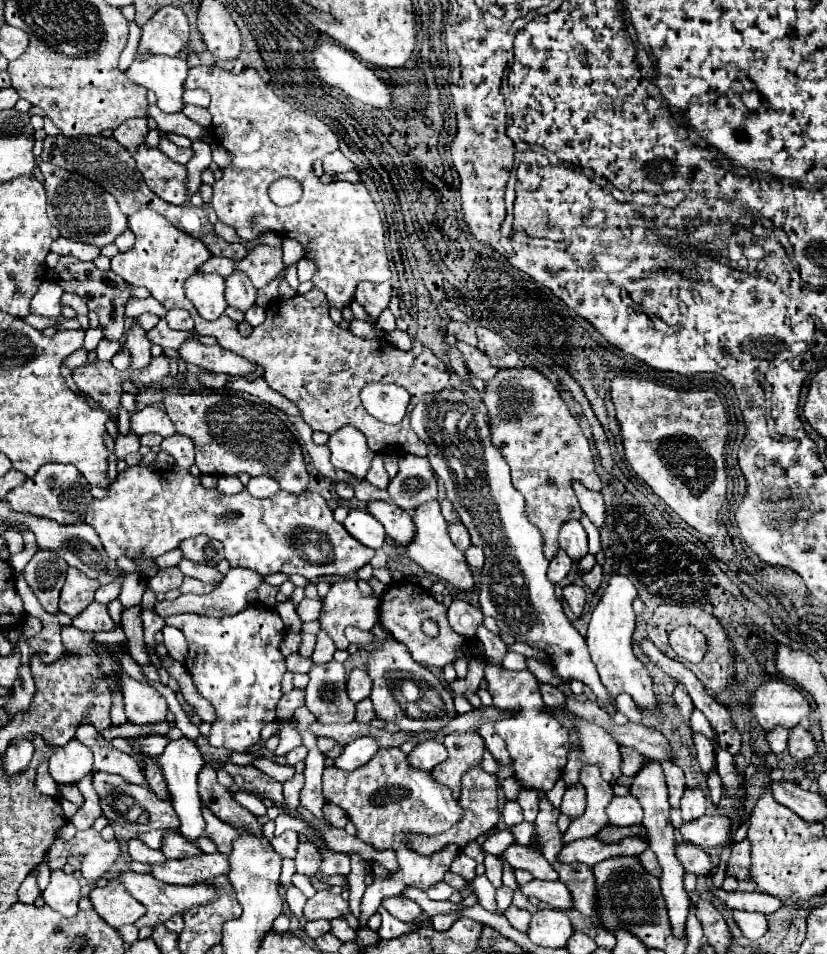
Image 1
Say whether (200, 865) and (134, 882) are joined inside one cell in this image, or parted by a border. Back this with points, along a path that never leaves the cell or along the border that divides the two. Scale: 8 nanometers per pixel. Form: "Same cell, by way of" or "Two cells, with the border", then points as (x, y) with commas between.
Two cells, with the border (151, 874), (156, 879), (159, 879), (164, 883), (169, 883), (172, 885), (191, 886), (195, 883), (201, 883)

